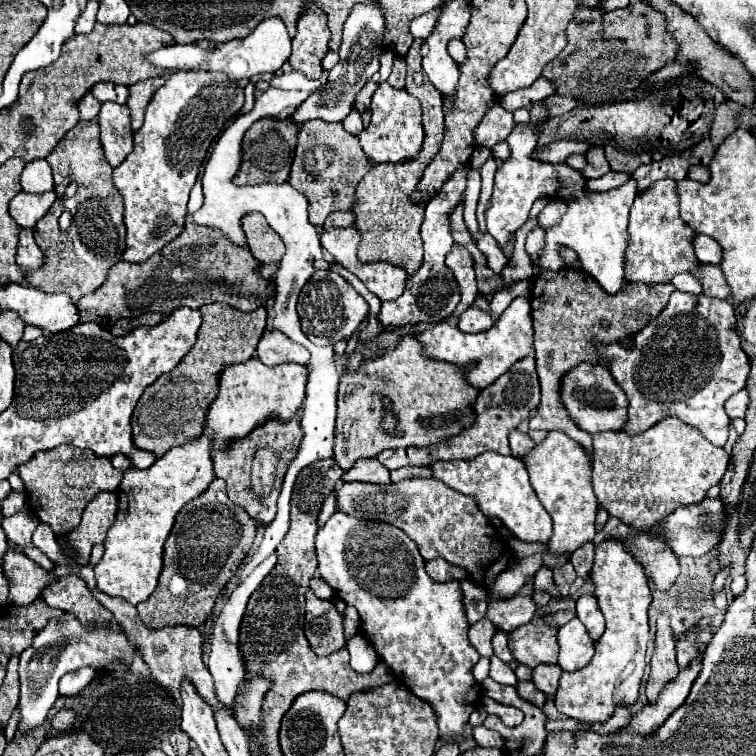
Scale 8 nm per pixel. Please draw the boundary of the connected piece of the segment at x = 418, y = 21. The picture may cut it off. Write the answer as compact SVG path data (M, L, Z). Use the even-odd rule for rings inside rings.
M434 11L434 13L426 13L426 15L420 15L420 17L416 17L414 21L412 21L412 29L410 29L410 33L412 33L412 37L414 39L422 39L422 41L426 41L426 37L434 31L434 27L436 27L436 21L438 21L438 11Z

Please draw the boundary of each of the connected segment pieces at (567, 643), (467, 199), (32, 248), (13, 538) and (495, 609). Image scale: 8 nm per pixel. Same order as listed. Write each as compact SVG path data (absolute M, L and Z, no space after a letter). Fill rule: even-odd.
M570 621L558 629L558 643L558 665L564 671L582 669L586 663L590 663L594 655L594 641L590 639L586 627L582 627L580 621Z
M470 169L468 185L464 191L464 221L474 237L478 235L478 221L476 221L478 195L480 195L480 173L478 173L478 169Z
M20 227L16 261L18 261L18 265L24 269L24 273L26 273L28 269L36 269L36 267L42 265L42 251L38 249L38 245L36 245L36 241L34 241L34 237L32 237L32 229Z
M30 511L16 513L14 517L8 517L8 519L2 521L2 527L8 535L8 541L12 545L22 547L22 549L34 547L32 533L34 533L36 525L38 525L38 517L34 517L34 513L30 513Z
M528 581L520 593L516 593L510 599L494 599L488 605L486 617L502 631L514 631L522 625L526 625L534 613L536 605L532 603L532 581Z

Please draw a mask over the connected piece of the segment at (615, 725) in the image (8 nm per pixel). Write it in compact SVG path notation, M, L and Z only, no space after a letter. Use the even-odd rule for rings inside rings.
M618 707L618 711L614 711L614 715L608 719L608 721L604 721L602 725L598 723L594 723L590 727L590 731L594 731L594 733L598 733L598 735L608 735L608 733L614 733L617 730L625 727L630 723L630 713L624 709L624 707Z

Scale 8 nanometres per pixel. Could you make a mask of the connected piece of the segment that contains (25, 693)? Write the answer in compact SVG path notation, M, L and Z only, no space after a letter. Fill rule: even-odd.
M64 613L64 617L58 621L56 619L50 621L34 637L32 647L19 655L20 705L18 709L20 709L20 721L18 721L16 731L20 735L26 735L28 731L44 723L48 711L54 707L58 699L58 681L64 673L70 673L72 669L78 669L84 665L102 669L112 659L120 659L130 665L134 653L136 653L134 645L128 641L122 627L116 623L84 627L70 613Z

